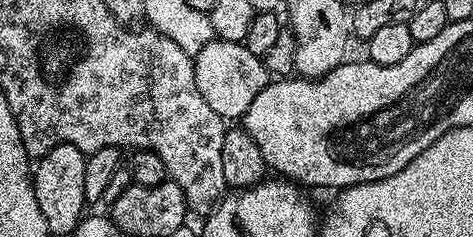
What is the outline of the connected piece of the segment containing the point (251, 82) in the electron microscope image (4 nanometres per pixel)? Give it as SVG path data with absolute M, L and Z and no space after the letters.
M211 39L194 55L195 76L197 77L197 93L205 97L205 102L213 108L213 113L224 117L242 117L253 97L261 93L269 82L266 62L260 56L249 53L246 42L234 43L224 39Z

